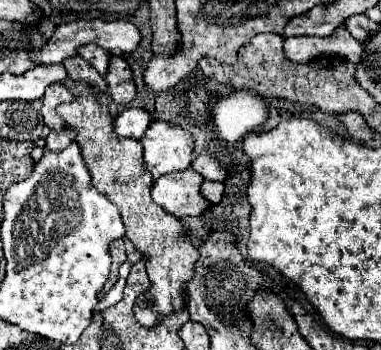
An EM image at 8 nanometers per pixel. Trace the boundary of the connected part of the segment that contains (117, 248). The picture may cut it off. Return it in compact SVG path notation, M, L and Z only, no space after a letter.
M116 239L114 243L110 243L110 255L112 255L112 265L110 265L110 277L102 289L102 293L106 293L114 283L116 283L116 273L118 273L118 267L122 265L122 261L126 261L126 253L124 253L124 241L122 239Z

